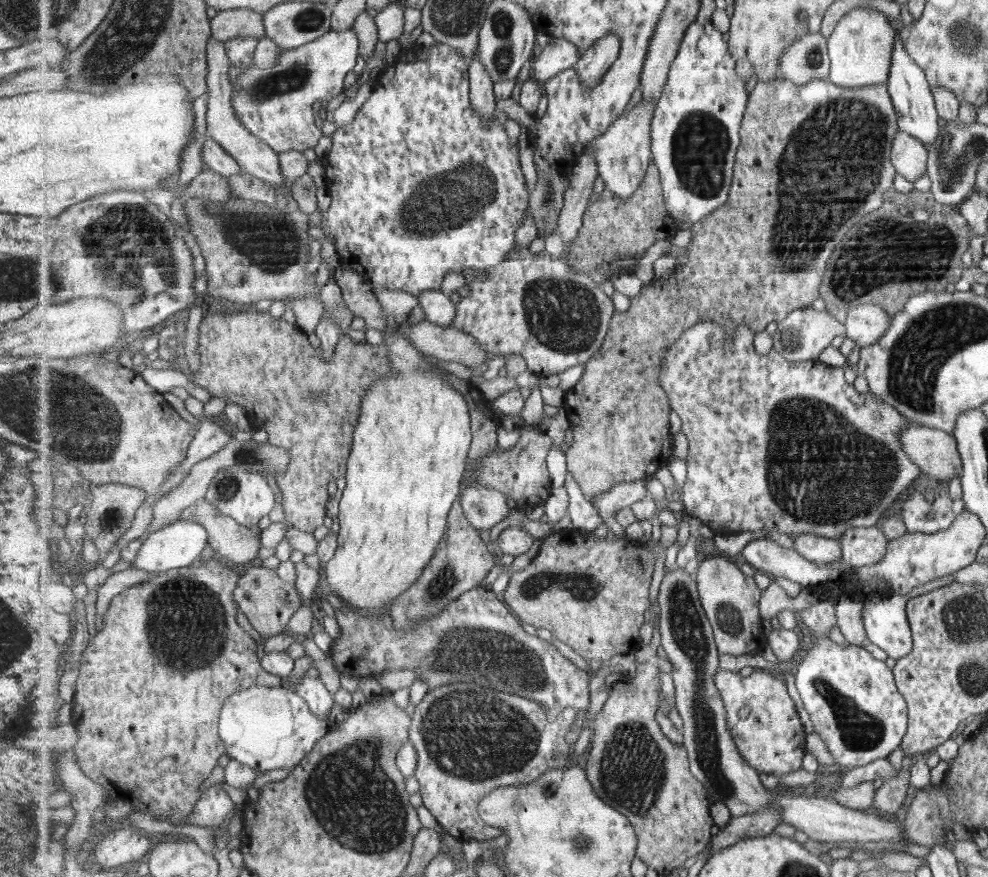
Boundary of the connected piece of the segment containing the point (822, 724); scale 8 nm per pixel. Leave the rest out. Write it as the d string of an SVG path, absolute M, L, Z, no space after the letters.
M821 637L818 642L813 642L813 647L810 650L807 650L807 654L805 655L806 656L803 658L800 665L797 666L797 671L795 672L795 685L800 694L800 698L804 703L804 707L812 720L815 735L823 738L826 742L828 753L832 756L835 762L839 763L839 765L852 769L886 758L886 756L890 752L893 752L893 750L897 748L898 744L902 742L902 739L906 734L907 724L909 724L909 713L906 709L906 701L898 691L897 686L893 686L893 676L891 676L891 670L889 670L889 668L887 668L885 663L881 662L881 660L873 658L873 656L871 656L871 652L869 652L869 650L865 650L862 646L837 646L835 642L831 642L831 640L827 637Z

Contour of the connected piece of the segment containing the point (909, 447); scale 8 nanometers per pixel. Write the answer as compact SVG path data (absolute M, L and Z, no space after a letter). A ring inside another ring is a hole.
M910 423L898 439L909 459L938 483L960 478L962 459L950 433Z

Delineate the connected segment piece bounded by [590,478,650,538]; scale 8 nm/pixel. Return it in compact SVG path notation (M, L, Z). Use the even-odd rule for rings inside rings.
M647 478L638 481L621 482L611 488L605 494L593 496L590 498L599 516L603 518L603 523L606 524L608 530L611 530L617 538L625 535L625 529L615 519L617 510L633 506L635 502L645 499L650 496L647 492Z

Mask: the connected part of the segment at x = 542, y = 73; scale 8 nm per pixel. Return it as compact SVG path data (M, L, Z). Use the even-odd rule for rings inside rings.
M551 37L545 47L538 49L532 61L531 79L546 83L559 73L574 68L582 58L576 44L570 40Z

